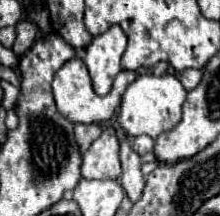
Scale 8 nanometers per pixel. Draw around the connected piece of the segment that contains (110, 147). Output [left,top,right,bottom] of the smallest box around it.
[81,127,121,179]

